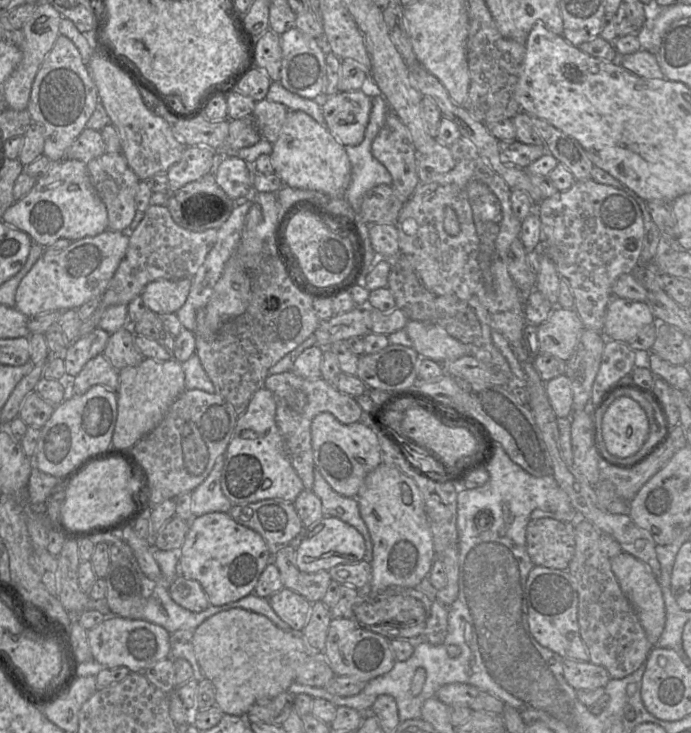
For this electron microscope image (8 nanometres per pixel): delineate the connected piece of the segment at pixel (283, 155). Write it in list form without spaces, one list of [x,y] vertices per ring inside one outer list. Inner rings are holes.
[[[300,110],[288,112],[270,157],[274,173],[291,188],[317,190],[339,198],[345,196],[351,182],[346,146],[337,141],[324,124]]]

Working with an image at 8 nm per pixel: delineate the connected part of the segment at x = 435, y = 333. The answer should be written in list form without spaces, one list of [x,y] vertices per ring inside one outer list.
[[[409,320],[404,329],[412,341],[412,348],[421,357],[445,362],[471,352],[469,346],[452,337],[438,325]]]

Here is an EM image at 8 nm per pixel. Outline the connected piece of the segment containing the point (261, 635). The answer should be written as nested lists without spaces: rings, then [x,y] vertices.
[[[244,609],[209,617],[193,631],[190,643],[204,678],[215,688],[215,706],[233,716],[246,716],[256,700],[287,691],[311,653],[302,636],[287,633],[266,616]]]

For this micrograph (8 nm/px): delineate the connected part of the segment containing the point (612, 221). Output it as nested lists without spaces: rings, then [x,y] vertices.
[[[583,180],[576,181],[568,190],[542,199],[535,205],[535,211],[541,221],[541,241],[545,242],[545,252],[555,263],[561,278],[568,283],[575,299],[574,309],[585,328],[602,333],[607,306],[615,297],[612,294],[613,283],[619,276],[632,273],[641,265],[647,236],[644,211],[648,210],[645,202],[611,185]]]

